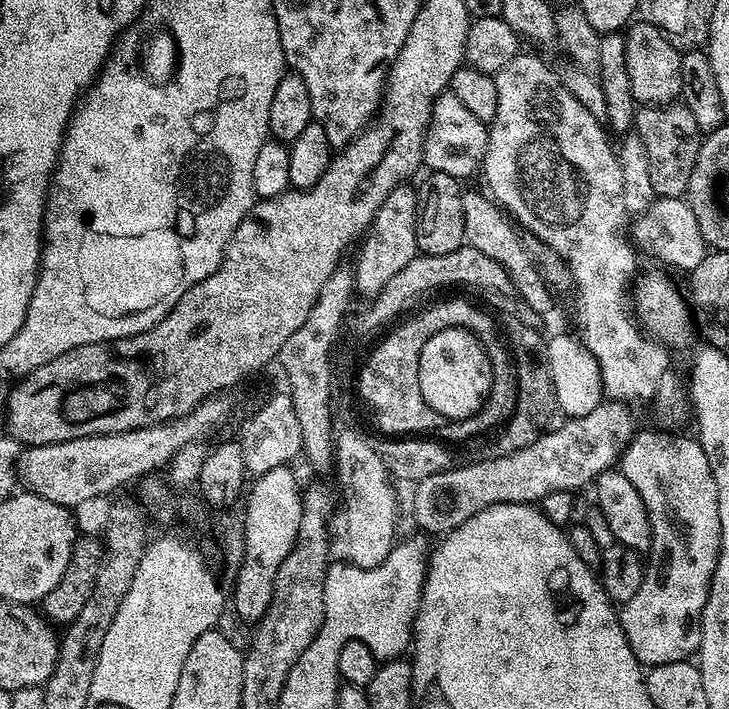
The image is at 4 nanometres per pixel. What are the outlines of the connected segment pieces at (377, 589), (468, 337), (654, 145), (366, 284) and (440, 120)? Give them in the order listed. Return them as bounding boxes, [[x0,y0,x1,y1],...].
[[316,542,426,662],[418,328,492,422],[634,102,702,197],[354,182,420,298],[423,90,489,181]]

